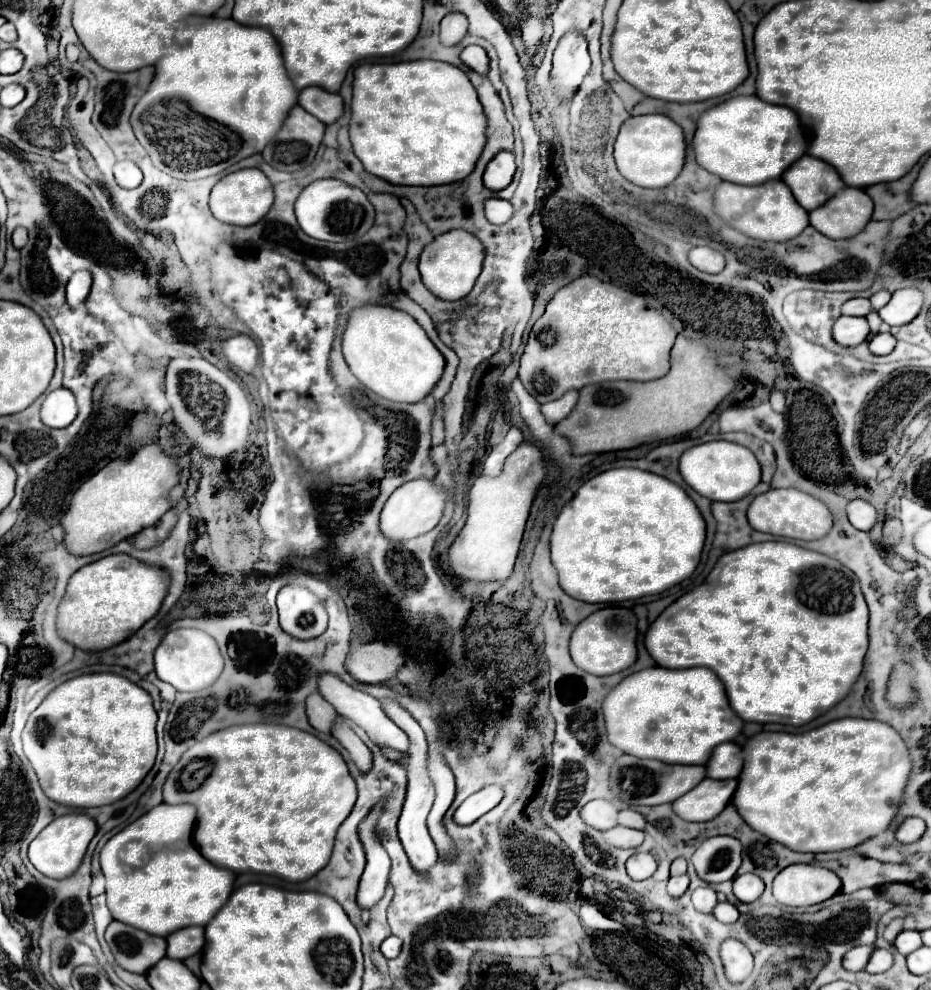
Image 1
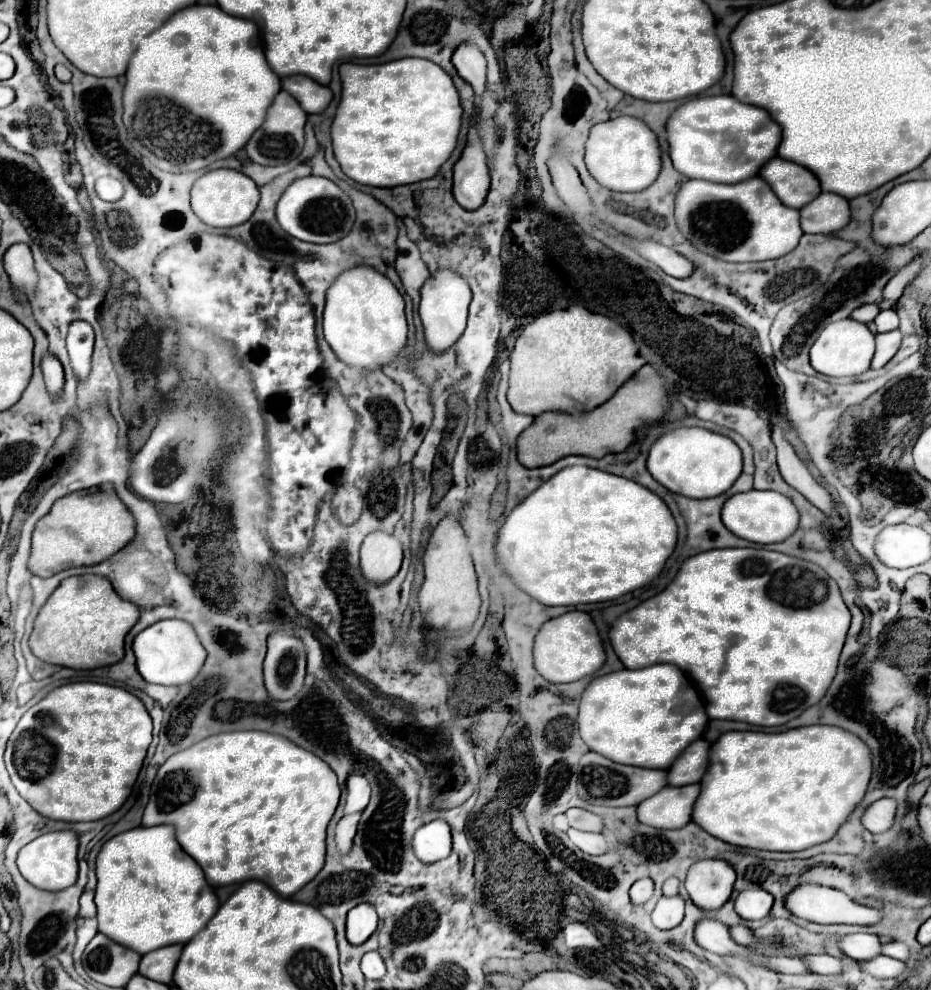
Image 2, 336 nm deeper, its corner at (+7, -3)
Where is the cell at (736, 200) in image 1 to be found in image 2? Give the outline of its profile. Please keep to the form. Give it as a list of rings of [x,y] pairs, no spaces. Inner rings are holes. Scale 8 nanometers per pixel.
[[[762,177],[734,185],[686,181],[676,195],[676,223],[684,237],[708,255],[724,261],[766,261],[790,253],[800,237],[800,213],[780,203]]]

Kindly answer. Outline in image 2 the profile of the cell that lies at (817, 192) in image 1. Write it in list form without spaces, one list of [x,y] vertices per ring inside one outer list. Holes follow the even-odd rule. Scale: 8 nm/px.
[[[780,157],[770,159],[766,167],[762,167],[760,177],[770,183],[782,203],[800,203],[788,207],[804,207],[802,203],[810,203],[820,193],[820,183],[812,171]]]

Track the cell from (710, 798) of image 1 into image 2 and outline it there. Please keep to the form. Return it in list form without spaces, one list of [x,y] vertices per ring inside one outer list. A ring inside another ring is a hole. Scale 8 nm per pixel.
[[[668,785],[638,805],[638,821],[656,829],[680,829],[690,823],[698,795],[700,785]]]

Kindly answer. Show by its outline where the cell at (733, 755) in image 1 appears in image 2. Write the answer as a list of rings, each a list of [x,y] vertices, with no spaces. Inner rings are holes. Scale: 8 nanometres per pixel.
[[[698,739],[690,747],[686,747],[686,751],[668,769],[668,785],[682,787],[686,785],[682,783],[682,779],[694,779],[700,783],[708,767],[708,753],[710,753],[710,743],[706,739]]]

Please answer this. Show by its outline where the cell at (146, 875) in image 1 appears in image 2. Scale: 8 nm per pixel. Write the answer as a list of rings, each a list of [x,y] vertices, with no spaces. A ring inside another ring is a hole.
[[[172,825],[136,827],[106,841],[96,859],[98,931],[114,939],[116,943],[138,951],[140,955],[146,955],[166,945],[188,943],[214,917],[220,903],[198,863],[190,859],[186,851],[180,851],[182,847],[176,841],[176,829]]]

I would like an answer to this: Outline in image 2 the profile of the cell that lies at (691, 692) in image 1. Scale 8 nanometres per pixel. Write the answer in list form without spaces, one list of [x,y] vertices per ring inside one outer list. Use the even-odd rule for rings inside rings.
[[[654,665],[644,669],[622,669],[594,679],[580,699],[578,727],[584,743],[608,759],[614,759],[622,765],[650,767],[650,769],[668,769],[678,755],[694,741],[700,739],[708,723],[706,709],[694,685],[686,675],[674,665]]]

